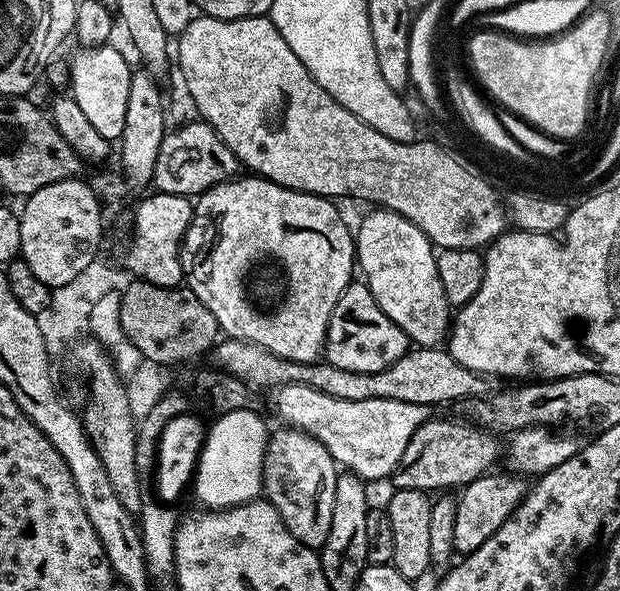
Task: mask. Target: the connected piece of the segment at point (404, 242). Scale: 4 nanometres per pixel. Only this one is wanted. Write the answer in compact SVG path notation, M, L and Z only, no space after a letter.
M376 207L354 229L355 259L358 271L363 271L362 279L367 288L377 298L377 306L390 320L397 322L405 330L408 341L420 348L433 348L442 345L448 339L453 323L453 308L445 298L445 286L441 286L441 274L437 274L435 261L437 249L431 239L413 222L401 214L388 212L386 208Z

